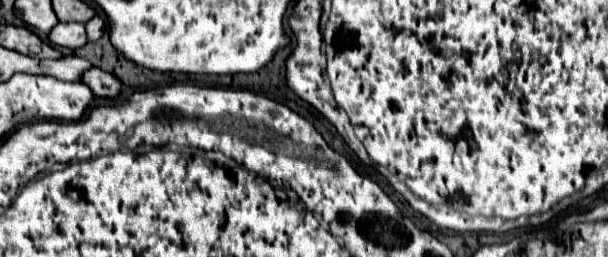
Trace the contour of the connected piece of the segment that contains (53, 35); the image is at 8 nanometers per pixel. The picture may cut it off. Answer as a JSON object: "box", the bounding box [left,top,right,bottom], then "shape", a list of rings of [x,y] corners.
{"box":[48,23,86,49],"shape":[[[58,23],[48,33],[48,41],[54,47],[66,47],[66,49],[80,49],[86,45],[86,33],[82,23]]]}

